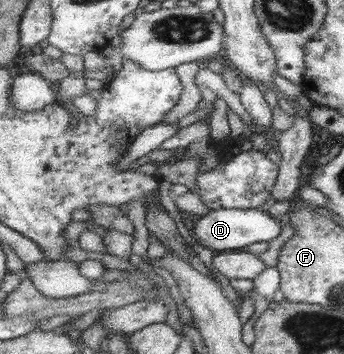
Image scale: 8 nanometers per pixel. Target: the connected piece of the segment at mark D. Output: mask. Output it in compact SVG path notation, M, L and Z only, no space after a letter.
M217 209L210 210L194 223L192 242L199 243L208 248L210 252L231 252L246 250L252 243L273 241L281 235L282 221L269 216L268 211L259 209Z

